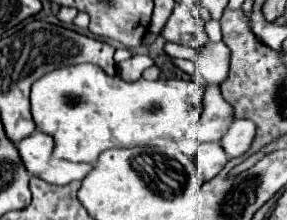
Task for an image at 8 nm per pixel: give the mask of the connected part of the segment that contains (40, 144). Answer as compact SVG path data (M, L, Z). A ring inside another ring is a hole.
M38 130L30 134L26 140L18 142L18 150L28 172L50 184L62 186L68 184L70 180L82 180L94 168L94 164L54 158L52 148L54 148L54 138Z

